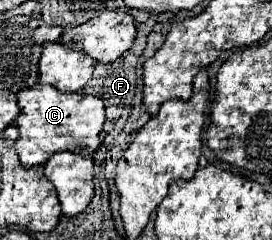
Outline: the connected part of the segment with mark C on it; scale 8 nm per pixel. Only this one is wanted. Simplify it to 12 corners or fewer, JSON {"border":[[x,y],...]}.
{"border":[[33,85],[17,95],[23,167],[55,151],[93,155],[99,97]]}

